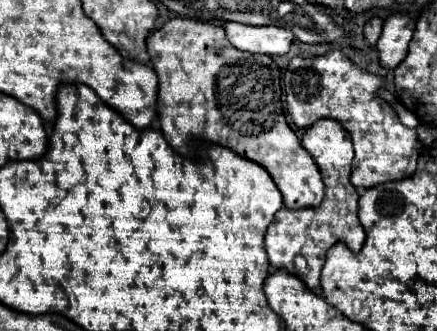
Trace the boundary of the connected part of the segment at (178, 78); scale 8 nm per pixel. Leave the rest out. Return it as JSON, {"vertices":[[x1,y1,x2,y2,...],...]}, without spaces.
{"vertices":[[171,17,161,29,157,29,147,39,147,53,151,65,161,77,157,93,157,115,161,121,161,131,177,151,187,155,189,143,193,139,215,141,219,145,231,147,235,153,259,163,269,171,275,185,283,195,283,203,289,209,315,207,323,199,323,179,313,157,303,149,297,135,289,127,283,107,281,107,281,79,279,67,269,55,255,55,233,47,223,31,223,27,213,23,201,23,199,19]]}

